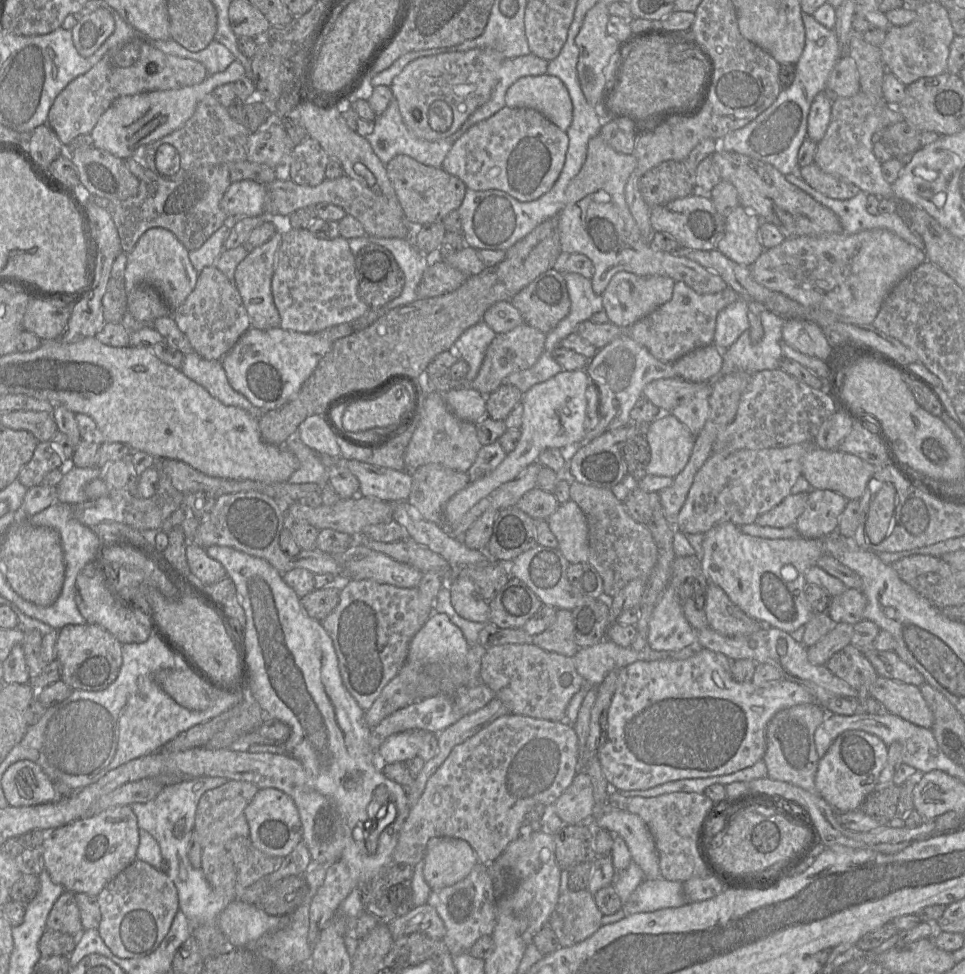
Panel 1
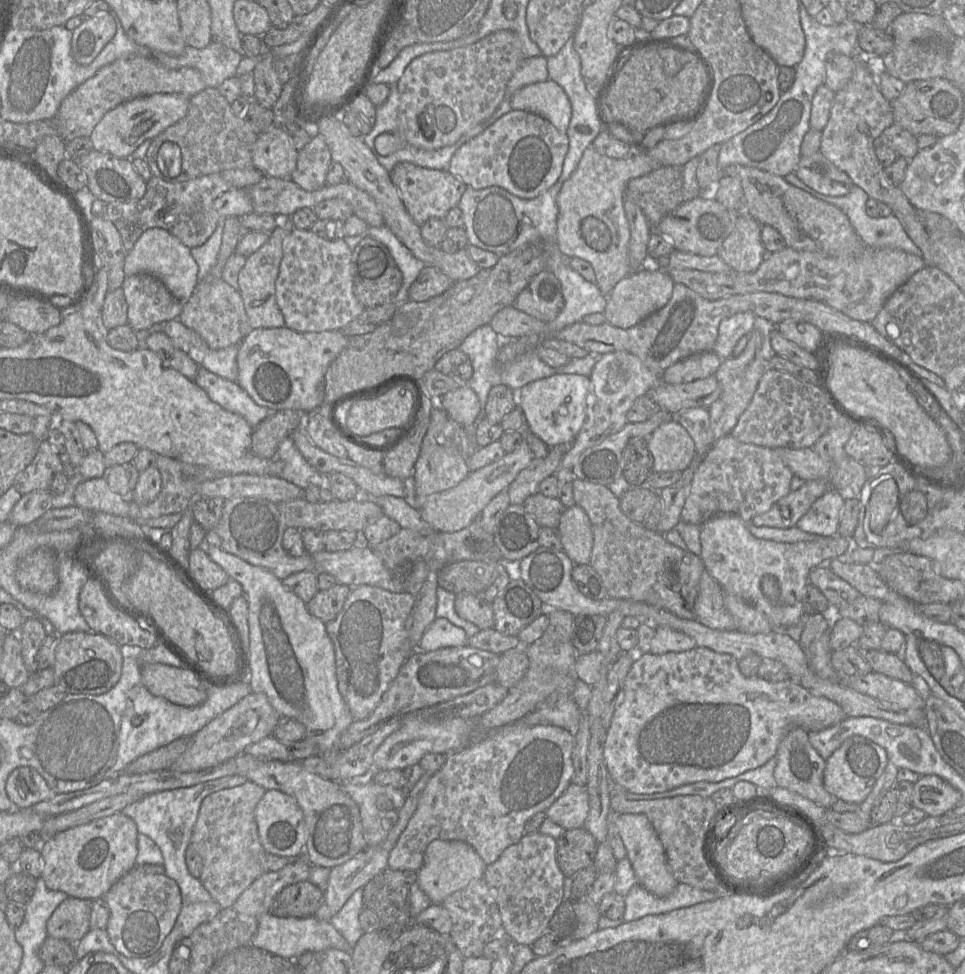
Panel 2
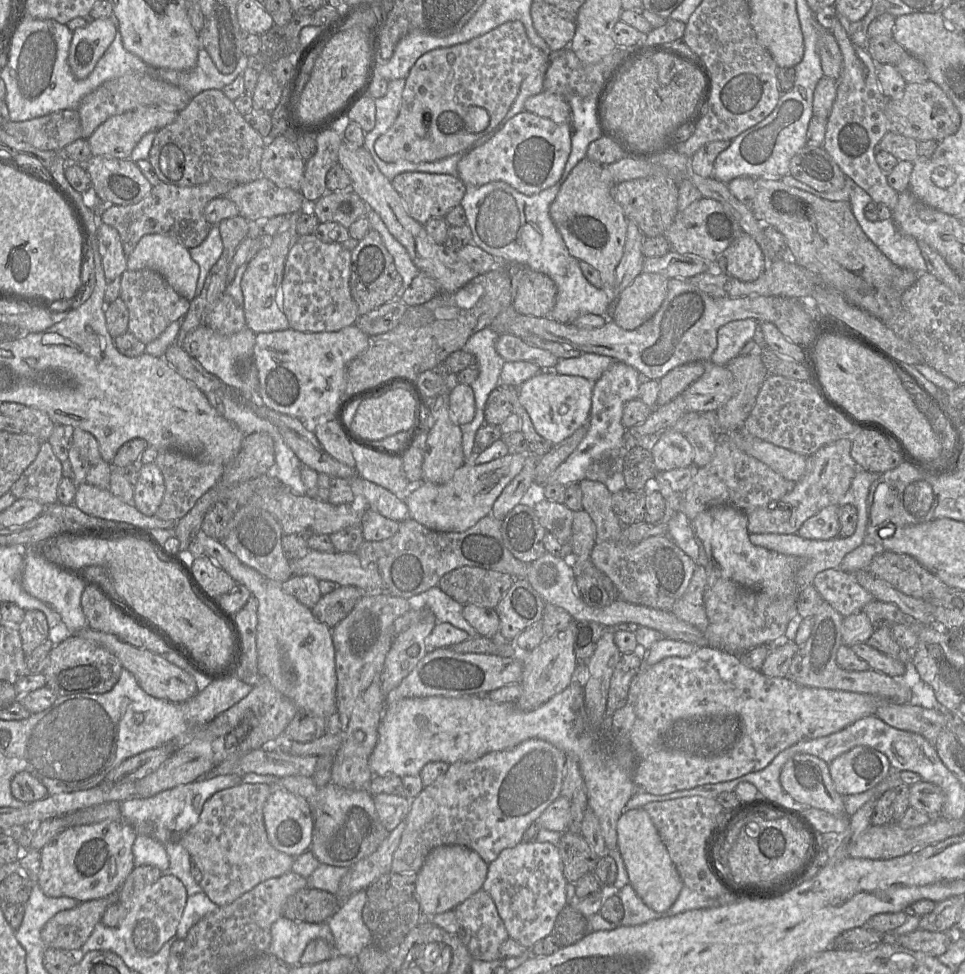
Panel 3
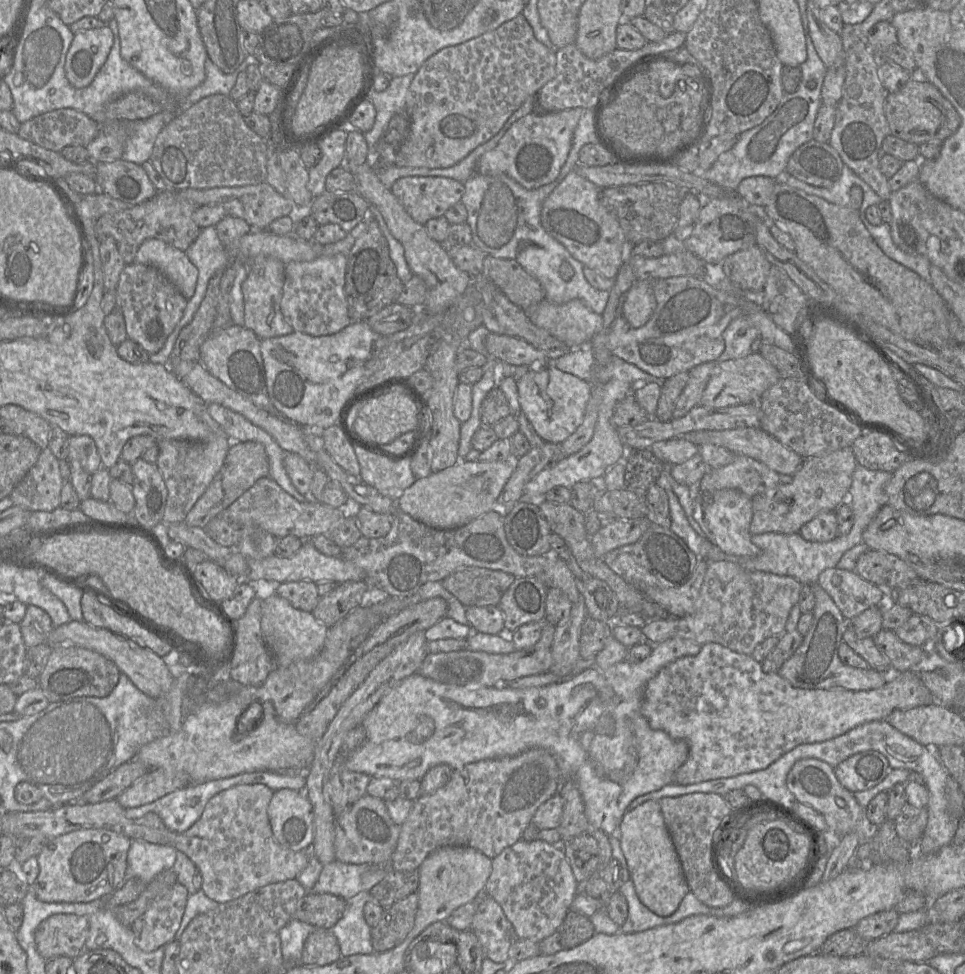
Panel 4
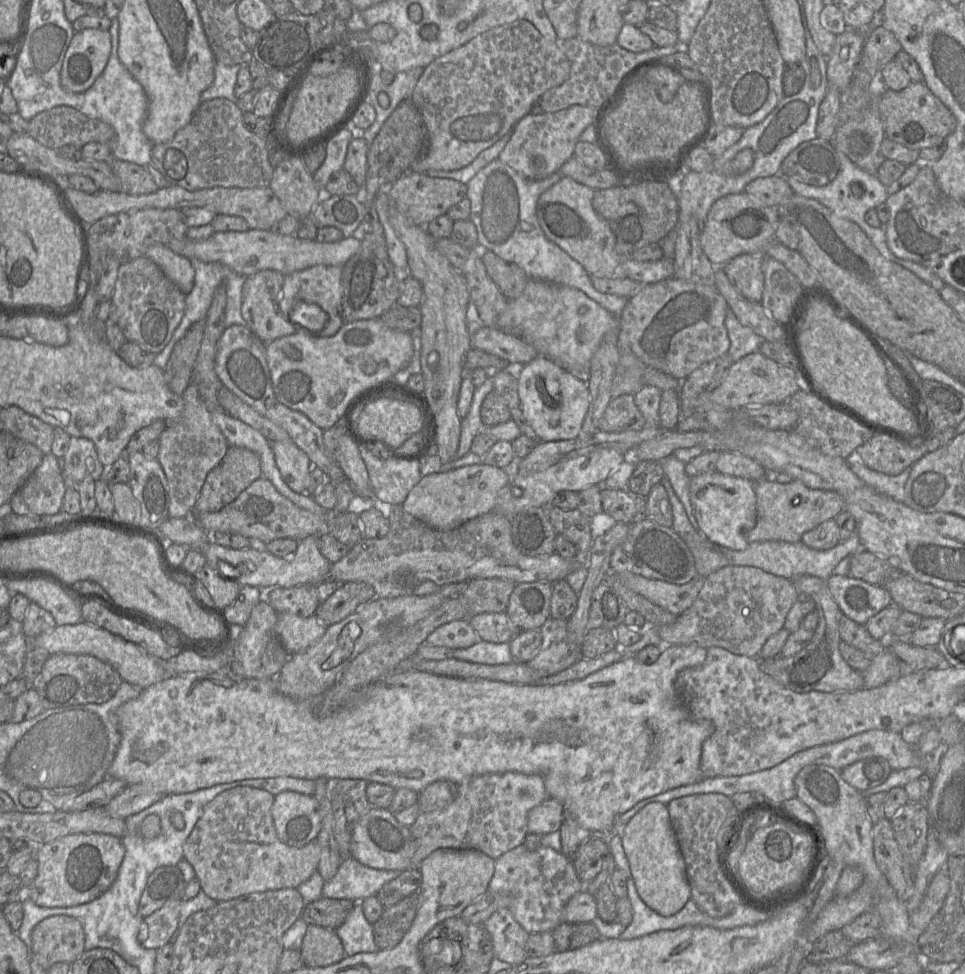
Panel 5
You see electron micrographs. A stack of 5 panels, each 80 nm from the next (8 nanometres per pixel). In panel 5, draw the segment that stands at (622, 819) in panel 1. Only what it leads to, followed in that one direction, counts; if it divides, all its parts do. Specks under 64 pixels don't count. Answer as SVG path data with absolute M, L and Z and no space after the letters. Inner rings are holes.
M653 802L642 808L628 822L622 841L637 892L643 902L664 917L679 912L691 899L691 888L667 805Z

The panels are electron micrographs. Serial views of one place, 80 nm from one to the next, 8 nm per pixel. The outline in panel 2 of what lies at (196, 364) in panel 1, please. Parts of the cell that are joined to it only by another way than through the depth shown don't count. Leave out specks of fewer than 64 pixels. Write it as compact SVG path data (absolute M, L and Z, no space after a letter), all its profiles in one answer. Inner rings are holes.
M199 367L194 382L213 402L227 411L239 414L254 428L268 416L279 411L256 404L237 382L222 378L204 367Z

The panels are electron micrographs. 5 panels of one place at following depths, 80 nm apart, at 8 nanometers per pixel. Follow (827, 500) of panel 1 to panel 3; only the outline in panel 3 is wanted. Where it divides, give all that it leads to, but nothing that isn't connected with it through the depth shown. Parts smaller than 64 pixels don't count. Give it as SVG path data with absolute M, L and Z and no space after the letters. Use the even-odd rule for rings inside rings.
M830 505L808 518L797 534L810 540L828 540L839 536L839 505Z

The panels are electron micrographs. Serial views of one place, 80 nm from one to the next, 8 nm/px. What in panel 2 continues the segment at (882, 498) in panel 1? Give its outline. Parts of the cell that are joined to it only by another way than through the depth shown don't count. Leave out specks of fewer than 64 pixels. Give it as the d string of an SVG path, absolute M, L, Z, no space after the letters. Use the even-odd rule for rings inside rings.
M894 479L881 482L872 492L865 512L864 528L881 534L890 522L898 503L898 487Z

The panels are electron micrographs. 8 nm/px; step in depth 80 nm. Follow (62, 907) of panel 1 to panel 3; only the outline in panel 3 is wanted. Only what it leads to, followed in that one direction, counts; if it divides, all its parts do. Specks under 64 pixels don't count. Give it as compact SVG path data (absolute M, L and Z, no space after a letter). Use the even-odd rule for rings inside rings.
M117 891L104 898L81 902L74 908L58 912L41 930L43 943L46 948L79 953L106 909L116 903Z

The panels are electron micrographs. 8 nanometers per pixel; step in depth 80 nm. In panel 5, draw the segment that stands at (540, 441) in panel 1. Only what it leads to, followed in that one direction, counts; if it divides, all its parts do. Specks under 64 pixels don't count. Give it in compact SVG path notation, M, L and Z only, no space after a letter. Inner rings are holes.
M538 356L518 374L518 395L523 415L539 441L551 442L578 437L590 404L586 381L575 377L554 361ZM467 465L421 478L402 503L404 510L439 531L449 531L494 509L500 489L510 481L510 469L486 465Z

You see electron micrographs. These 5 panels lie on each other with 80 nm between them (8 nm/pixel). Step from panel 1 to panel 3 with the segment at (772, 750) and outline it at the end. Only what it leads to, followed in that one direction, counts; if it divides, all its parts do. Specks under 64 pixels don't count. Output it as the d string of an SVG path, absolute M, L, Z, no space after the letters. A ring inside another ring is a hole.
M796 754L783 766L780 784L799 805L829 812L835 816L845 816L843 796L837 792L832 781L829 764L810 754Z

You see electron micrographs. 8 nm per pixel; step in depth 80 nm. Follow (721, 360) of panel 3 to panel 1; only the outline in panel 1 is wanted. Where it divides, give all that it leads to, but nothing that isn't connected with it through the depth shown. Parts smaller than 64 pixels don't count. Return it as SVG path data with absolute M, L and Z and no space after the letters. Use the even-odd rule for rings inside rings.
M740 297L719 312L712 344L722 352L749 329L748 303L749 299Z

